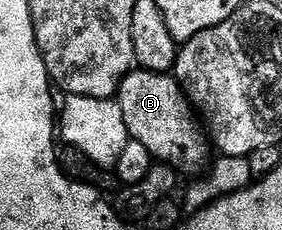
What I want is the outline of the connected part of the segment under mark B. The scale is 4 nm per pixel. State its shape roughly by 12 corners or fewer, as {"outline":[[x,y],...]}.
{"outline":[[135,68],[116,101],[131,139],[194,176],[211,143],[177,78]]}

